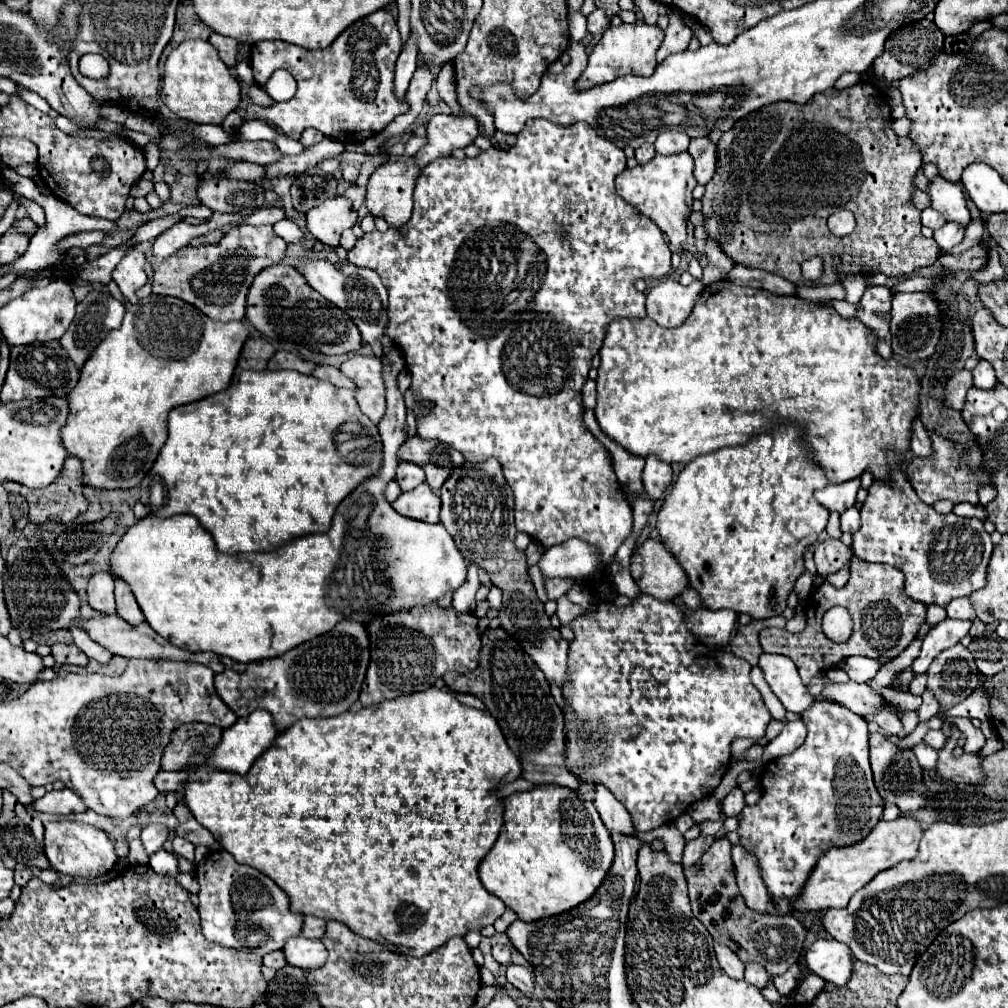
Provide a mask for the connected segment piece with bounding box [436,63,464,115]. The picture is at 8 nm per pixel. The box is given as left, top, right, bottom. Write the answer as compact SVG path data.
M446 63L444 69L438 73L436 77L436 87L440 93L440 99L444 99L444 103L450 105L452 113L462 113L464 109L458 103L458 95L456 95L456 79L454 79L454 67L452 63Z

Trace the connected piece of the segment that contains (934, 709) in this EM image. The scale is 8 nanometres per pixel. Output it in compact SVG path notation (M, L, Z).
M928 689L922 693L922 699L924 699L924 703L922 703L920 709L918 709L920 721L928 721L930 717L934 717L934 715L940 711L940 705L936 703L936 697L934 697Z

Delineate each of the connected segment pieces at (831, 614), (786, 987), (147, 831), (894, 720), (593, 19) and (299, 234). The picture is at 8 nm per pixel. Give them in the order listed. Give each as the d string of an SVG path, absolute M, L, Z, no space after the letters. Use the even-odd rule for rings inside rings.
M834 606L824 615L822 629L828 635L828 639L836 643L848 640L852 634L853 622L851 615L846 608Z
M792 965L784 975L776 975L776 989L780 995L790 995L802 979L800 965Z
M148 823L142 829L142 835L140 835L140 839L142 839L144 847L146 847L146 853L154 855L158 849L162 849L164 841L168 839L168 833L170 833L170 829L166 825L162 825L162 823Z
M880 709L880 711L876 711L874 715L870 715L870 717L868 717L868 721L878 723L882 729L886 729L886 731L888 731L888 733L892 733L892 735L896 735L896 733L900 733L900 731L902 731L902 723L900 723L898 715L896 715L896 713L892 713L890 709Z
M594 9L594 13L588 15L588 33L592 33L592 35L602 33L608 25L610 25L610 21L608 21L604 9Z
M282 219L274 225L274 231L286 241L286 243L298 243L304 239L304 231L294 223L294 221L288 221L288 219Z

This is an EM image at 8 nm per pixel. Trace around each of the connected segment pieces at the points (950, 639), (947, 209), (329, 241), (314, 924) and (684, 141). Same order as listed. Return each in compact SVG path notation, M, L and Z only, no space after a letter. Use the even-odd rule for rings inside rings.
M946 619L942 623L938 623L938 625L934 625L928 631L928 635L924 637L924 645L922 645L920 657L912 665L914 673L916 675L926 673L928 667L930 667L930 663L932 663L932 659L940 651L956 645L964 635L968 635L970 625L972 625L972 621L946 621Z
M936 175L930 181L926 193L930 195L932 209L940 211L946 221L956 221L956 223L962 223L964 227L970 223L970 213L968 213L964 189L960 183L952 183Z
M336 195L306 213L306 227L318 241L334 249L340 243L342 231L352 229L356 219L358 213L352 203L346 197Z
M304 917L304 927L302 927L302 935L308 937L308 939L322 939L324 935L324 929L326 929L326 921L324 919L318 919L318 917Z
M664 131L656 139L656 151L662 155L676 155L680 151L686 151L690 143L690 137L684 131Z

